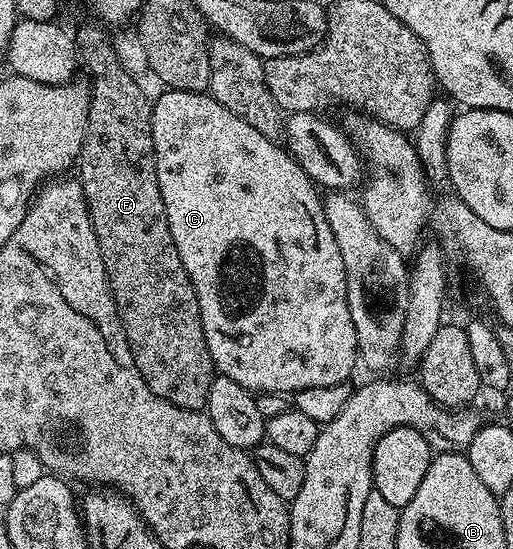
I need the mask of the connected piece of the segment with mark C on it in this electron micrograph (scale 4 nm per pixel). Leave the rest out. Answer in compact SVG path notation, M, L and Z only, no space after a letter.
M167 89L152 102L150 119L152 120L152 140L156 156L156 176L160 180L160 196L168 216L168 228L180 252L180 260L194 285L194 291L200 304L200 316L208 352L214 361L215 371L228 380L236 380L245 390L258 394L285 394L292 396L304 388L324 388L328 384L340 384L349 379L354 370L354 362L359 361L356 328L352 324L352 312L348 312L346 295L346 273L336 236L328 228L324 216L319 187L300 168L300 164L275 139L264 136L252 128L240 116L228 112L224 104L211 98L206 92L188 92L187 90Z

